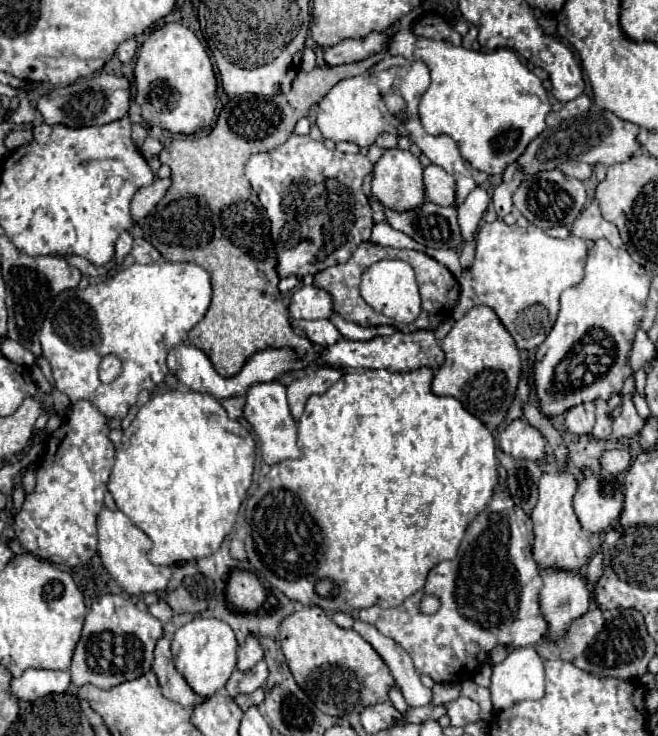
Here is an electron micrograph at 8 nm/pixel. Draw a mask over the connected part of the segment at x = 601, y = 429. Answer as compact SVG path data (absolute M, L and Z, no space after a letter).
M596 400L596 424L592 430L592 436L598 440L608 438L612 432L612 420L608 418L608 402L606 400Z

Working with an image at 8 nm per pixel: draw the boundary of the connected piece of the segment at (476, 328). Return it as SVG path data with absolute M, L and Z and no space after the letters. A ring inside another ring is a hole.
M476 306L454 324L442 340L442 350L444 364L436 370L432 392L460 400L472 416L482 420L486 428L494 432L504 422L510 402L514 400L514 390L520 382L520 350L516 348L512 336L492 308ZM482 402L492 406L482 406Z

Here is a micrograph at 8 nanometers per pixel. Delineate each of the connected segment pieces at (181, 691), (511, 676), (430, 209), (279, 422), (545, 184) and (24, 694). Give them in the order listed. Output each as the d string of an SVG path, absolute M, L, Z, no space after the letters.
M162 636L156 642L152 672L156 674L158 686L168 700L174 700L174 702L182 704L184 708L192 708L192 706L206 700L198 694L194 694L190 690L190 686L186 684L186 680L182 678L182 674L176 670L174 660L172 660L172 652L170 652L170 638L168 636Z
M514 648L494 666L490 698L496 710L506 710L522 700L538 700L544 694L544 660L536 648Z
M424 202L406 212L396 212L384 208L386 222L406 236L428 248L458 248L462 242L462 234L458 228L458 212L454 206L438 206L432 202Z
M266 382L266 384L254 384L246 392L246 406L244 406L244 418L252 424L258 440L262 458L266 464L278 464L286 458L298 458L300 448L296 446L296 422L290 416L290 408L286 402L286 388L280 382Z
M560 170L550 172L538 172L528 176L514 194L514 206L528 218L528 222L536 224L538 228L554 228L554 226L566 226L570 228L576 216L582 212L582 206L586 202L586 188L580 180L570 178L562 174Z
M26 670L20 678L12 680L12 692L18 700L38 700L46 694L60 694L66 692L70 686L70 672L58 672L58 670Z

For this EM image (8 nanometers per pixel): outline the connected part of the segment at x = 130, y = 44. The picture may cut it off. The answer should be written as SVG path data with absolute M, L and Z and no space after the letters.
M128 38L128 40L124 40L124 42L116 48L116 56L120 58L120 62L122 62L122 64L132 62L132 58L136 56L136 48L138 48L136 40L134 40L134 38Z

